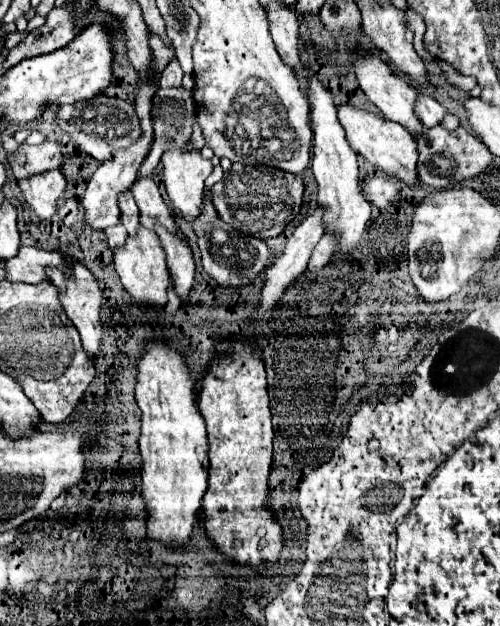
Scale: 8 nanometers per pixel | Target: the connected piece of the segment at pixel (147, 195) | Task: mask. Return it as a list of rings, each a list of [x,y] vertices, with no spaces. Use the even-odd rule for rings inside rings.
[[[137,178],[137,182],[131,186],[131,192],[141,210],[141,226],[143,228],[155,230],[155,224],[161,224],[171,234],[177,236],[179,228],[175,224],[171,208],[163,202],[161,192],[159,192],[157,184],[153,182],[153,178]]]

